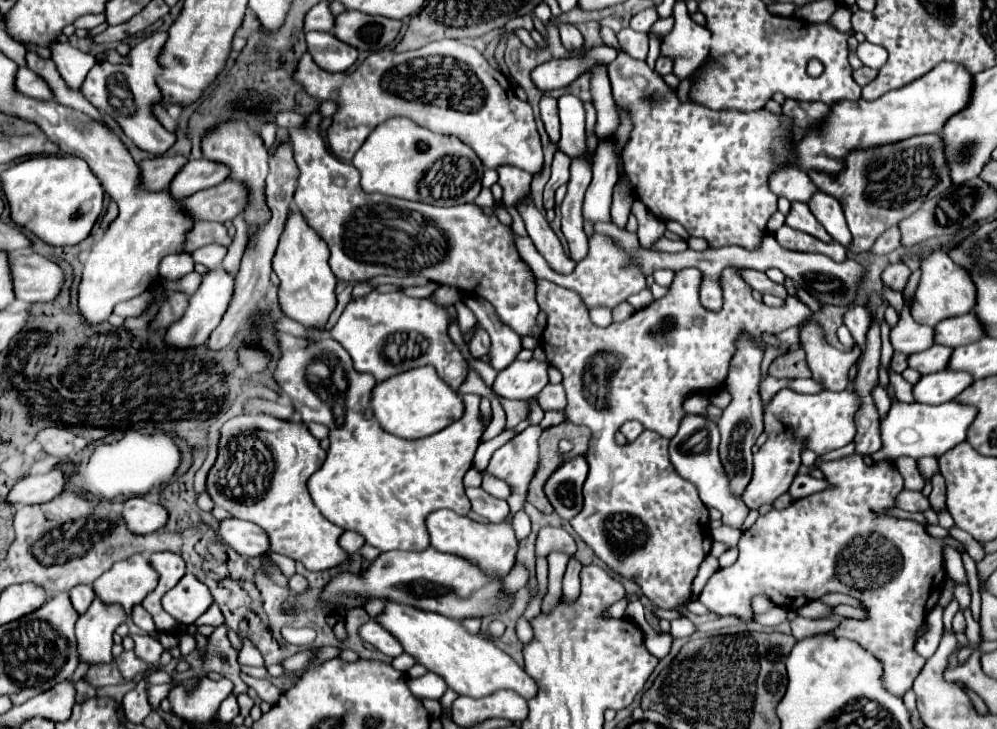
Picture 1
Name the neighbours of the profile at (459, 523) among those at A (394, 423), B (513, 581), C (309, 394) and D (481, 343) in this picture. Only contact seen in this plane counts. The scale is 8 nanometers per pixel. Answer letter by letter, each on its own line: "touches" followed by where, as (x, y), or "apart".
A: apart
B: touches (509, 571)
C: touches (438, 510)
D: apart

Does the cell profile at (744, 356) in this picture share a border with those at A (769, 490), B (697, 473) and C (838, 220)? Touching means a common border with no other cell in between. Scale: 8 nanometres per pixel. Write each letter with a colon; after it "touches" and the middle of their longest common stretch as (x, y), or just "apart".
A: touches (751, 476)
B: touches (721, 463)
C: apart

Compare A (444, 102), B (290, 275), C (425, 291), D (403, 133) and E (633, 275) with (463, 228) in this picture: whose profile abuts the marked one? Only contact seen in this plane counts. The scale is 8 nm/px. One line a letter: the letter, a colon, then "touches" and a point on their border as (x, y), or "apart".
A: touches (333, 153)
B: touches (321, 238)
C: touches (434, 282)
D: touches (402, 198)
E: touches (523, 258)

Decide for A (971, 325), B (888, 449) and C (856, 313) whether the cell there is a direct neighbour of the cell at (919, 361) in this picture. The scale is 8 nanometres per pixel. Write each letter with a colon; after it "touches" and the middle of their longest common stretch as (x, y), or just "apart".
A: touches (943, 345)
B: apart
C: apart

